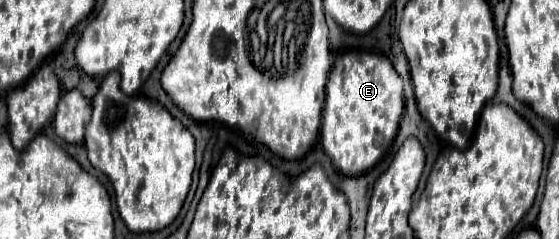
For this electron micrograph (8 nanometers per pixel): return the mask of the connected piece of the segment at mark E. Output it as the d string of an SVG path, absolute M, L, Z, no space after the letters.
M345 52L333 62L321 124L321 144L333 164L349 176L367 172L393 142L403 116L403 82L389 58L371 52Z

